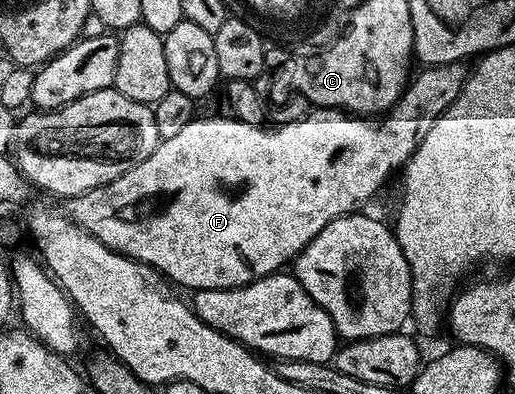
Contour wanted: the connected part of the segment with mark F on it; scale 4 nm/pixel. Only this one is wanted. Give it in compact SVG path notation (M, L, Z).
M464 62L424 66L421 69L421 74L417 78L415 75L409 81L400 99L383 117L357 116L339 108L312 108L298 120L272 124L267 130L267 125L255 126L240 122L233 116L227 116L227 118L198 116L190 124L186 124L186 128L181 128L175 136L161 140L154 148L154 152L150 152L150 156L146 160L142 160L142 164L130 168L130 172L118 176L118 180L94 188L85 194L79 194L76 198L63 199L58 206L59 213L63 214L65 218L69 218L74 224L86 228L86 232L90 232L98 240L102 240L102 244L106 244L111 250L127 254L128 257L135 258L138 262L145 262L147 266L152 267L169 283L175 284L177 287L179 287L178 285L189 286L189 291L195 292L197 290L232 290L235 286L248 286L259 278L267 278L268 275L287 267L284 265L287 262L289 265L300 255L306 248L306 244L310 244L310 240L314 240L314 236L318 236L318 232L322 232L322 228L326 228L326 224L330 224L330 220L341 218L344 214L350 214L367 207L364 205L383 188L384 181L396 169L397 173L408 165L408 160L418 148L418 144L422 144L422 140L426 140L426 132L430 132L430 128L434 128L434 124L441 116L452 109L454 100L458 100L462 88L468 82L470 70L469 67L466 67Z

